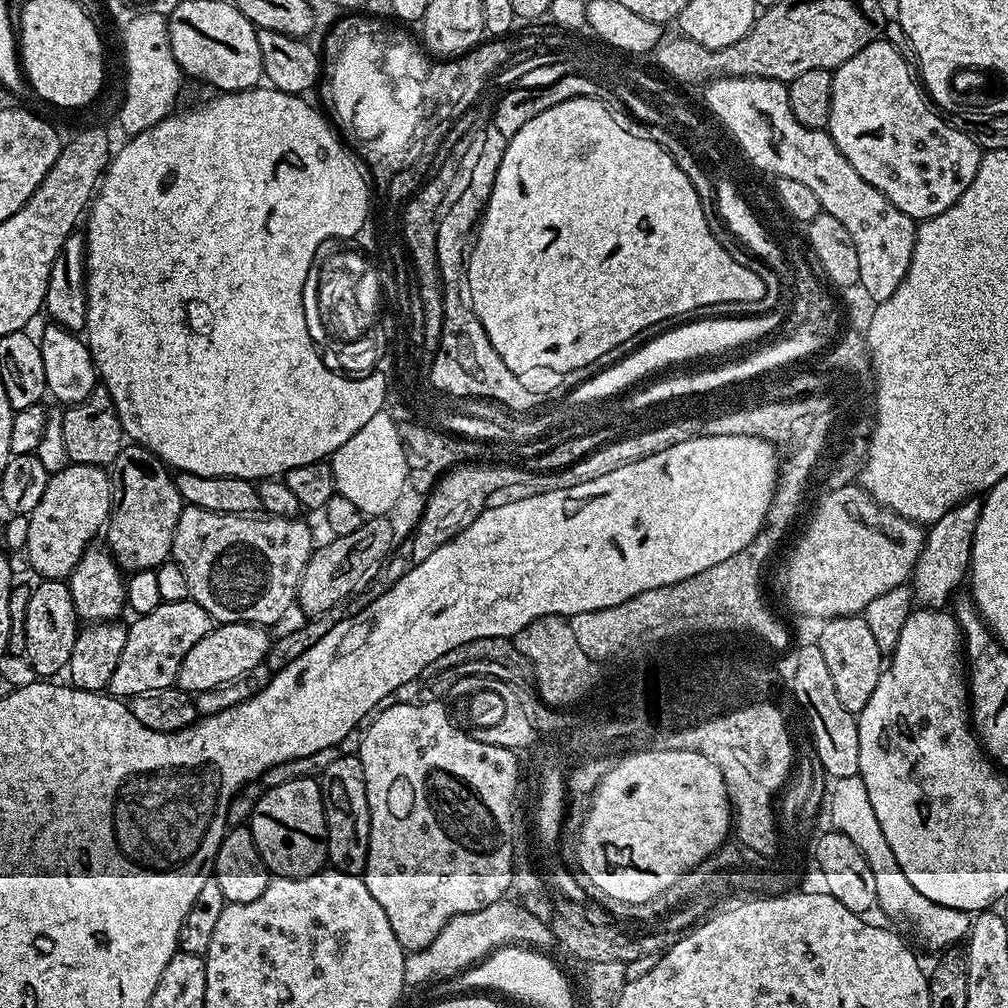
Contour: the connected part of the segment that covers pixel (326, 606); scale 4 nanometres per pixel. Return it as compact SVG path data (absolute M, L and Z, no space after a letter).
M387 515L365 519L364 525L354 530L354 534L336 536L329 545L313 551L312 557L306 562L306 570L302 570L300 584L296 587L297 601L308 618L320 618L323 612L338 607L351 592L375 581L393 551L392 524L388 519Z

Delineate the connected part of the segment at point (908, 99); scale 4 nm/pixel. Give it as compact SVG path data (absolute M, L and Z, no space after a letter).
M881 38L870 42L870 46L858 50L854 58L842 62L842 66L832 72L832 102L826 131L834 146L842 150L846 162L850 162L874 190L898 206L902 214L917 222L935 220L938 214L960 203L966 186L976 180L982 149L958 126L951 128L943 120L945 117L926 99L903 54L886 41Z

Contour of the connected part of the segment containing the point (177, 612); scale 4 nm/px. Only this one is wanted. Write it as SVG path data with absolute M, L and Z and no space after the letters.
M191 598L169 604L162 602L158 606L158 610L150 610L150 614L145 616L136 616L133 621L133 624L127 625L126 647L122 649L122 658L118 658L118 667L114 669L114 678L110 678L107 687L107 691L117 698L129 698L142 694L143 691L173 687L178 670L182 666L190 646L194 646L194 642L198 642L214 627L214 621L209 612L202 610L202 606L198 606L196 601Z

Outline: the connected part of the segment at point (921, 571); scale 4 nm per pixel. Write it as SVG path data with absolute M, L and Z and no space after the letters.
M976 498L964 500L958 506L946 510L946 514L942 514L942 518L938 518L927 529L922 554L910 577L910 589L916 595L917 605L943 609L947 605L944 603L948 599L949 603L961 591L960 583L969 579L980 505L981 501Z

